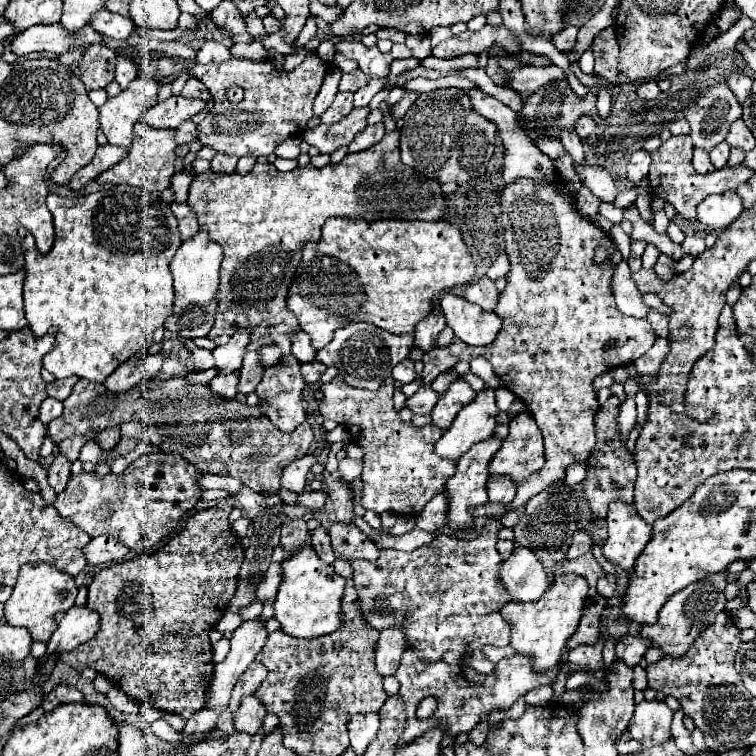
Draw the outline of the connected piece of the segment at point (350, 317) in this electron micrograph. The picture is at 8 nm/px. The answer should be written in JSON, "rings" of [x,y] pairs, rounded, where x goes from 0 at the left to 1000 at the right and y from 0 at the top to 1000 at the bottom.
{"rings":[[[437,287],[426,298],[423,321],[399,327],[399,348],[384,377],[381,406],[394,419],[397,433],[410,443],[413,456],[426,462],[439,440],[466,425],[484,425],[524,443],[548,440],[556,422],[571,414],[574,396],[585,388],[619,377],[627,369],[627,345],[616,332],[608,303],[595,292],[460,292]]]}

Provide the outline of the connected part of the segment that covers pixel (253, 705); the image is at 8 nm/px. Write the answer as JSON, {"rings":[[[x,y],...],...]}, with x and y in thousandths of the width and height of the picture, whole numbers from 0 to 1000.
{"rings":[[[331,919],[320,925],[312,946],[310,946],[310,964],[312,967],[325,967],[325,970],[339,970],[347,962],[347,951],[352,946],[352,938],[344,933],[344,927]]]}

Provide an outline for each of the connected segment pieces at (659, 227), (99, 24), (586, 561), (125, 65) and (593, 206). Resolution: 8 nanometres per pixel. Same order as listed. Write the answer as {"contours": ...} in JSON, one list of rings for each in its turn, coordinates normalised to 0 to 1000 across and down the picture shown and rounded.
{"contours":[[[[877,276],[865,282],[862,299],[868,307],[880,308],[885,295],[886,291],[881,286]]],[[[130,15],[119,25],[119,36],[124,41],[130,41],[132,46],[140,46],[148,52],[167,52],[177,38],[177,28],[172,22],[161,22],[156,17]]],[[[783,731],[767,734],[759,742],[735,745],[735,755],[738,758],[762,758],[762,761],[770,761],[778,769],[778,774],[780,774],[778,787],[788,787],[788,771],[791,771],[791,766],[796,766],[802,761],[802,755],[791,747],[791,742],[786,739]]],[[[156,73],[153,75],[153,107],[156,107],[156,112],[164,118],[180,99],[183,99],[183,94],[180,94],[180,86],[172,81],[172,78],[167,78],[167,75],[161,75],[161,73]]],[[[770,246],[762,259],[762,272],[766,280],[778,288],[784,288],[791,282],[794,263],[783,257],[780,250]]]]}

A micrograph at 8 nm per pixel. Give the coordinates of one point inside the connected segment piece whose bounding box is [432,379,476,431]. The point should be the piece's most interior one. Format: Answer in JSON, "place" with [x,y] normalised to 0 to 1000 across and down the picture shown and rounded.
{"place":[607,521]}

